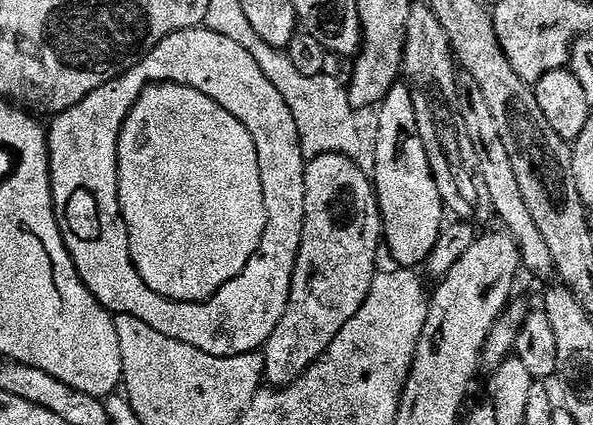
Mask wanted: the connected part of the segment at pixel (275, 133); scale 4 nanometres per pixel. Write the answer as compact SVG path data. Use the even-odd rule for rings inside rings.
M201 26L192 31L173 33L132 71L126 71L115 82L106 83L93 92L84 103L79 103L50 120L48 146L51 152L51 191L54 193L56 208L61 209L63 237L83 284L112 316L137 317L151 329L157 329L157 333L165 333L165 337L193 345L193 349L201 349L201 353L209 353L213 357L250 355L266 348L280 321L287 316L287 307L291 304L291 283L295 279L295 263L299 259L305 229L305 177L309 162L299 125L285 101L281 87L275 83L278 82L263 72L249 49L241 49L237 41L229 41L229 37L221 37L221 33ZM160 83L179 83L182 87L192 87L205 93L205 97L217 101L221 109L233 113L233 117L237 117L237 121L249 129L259 153L267 210L267 228L263 240L258 253L251 258L249 265L245 265L240 275L225 284L214 299L205 303L175 303L153 293L153 289L145 285L131 256L131 234L123 219L122 205L119 204L119 139L122 137L123 126L144 91Z

